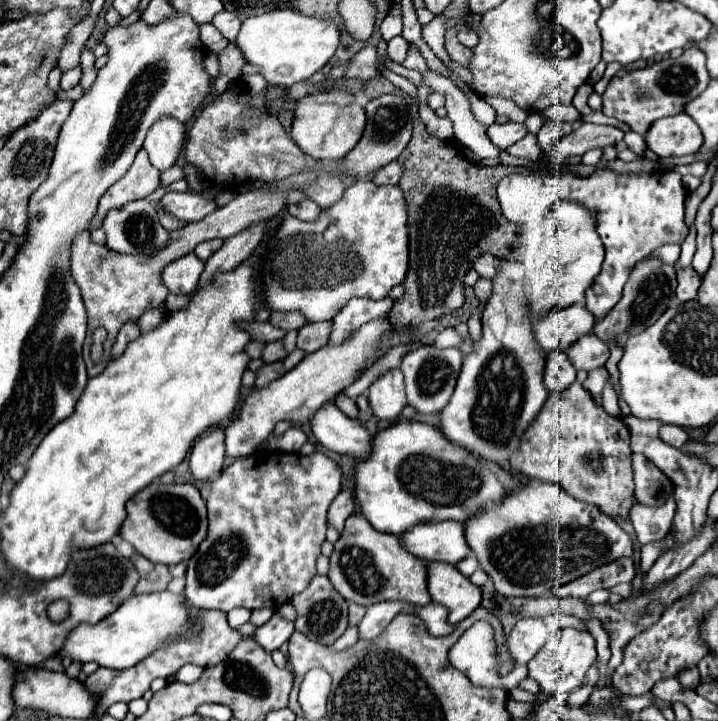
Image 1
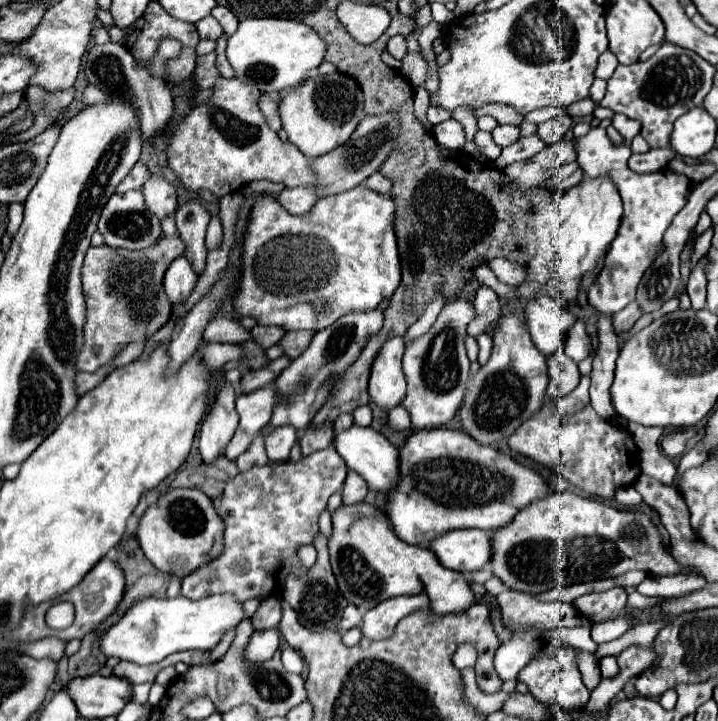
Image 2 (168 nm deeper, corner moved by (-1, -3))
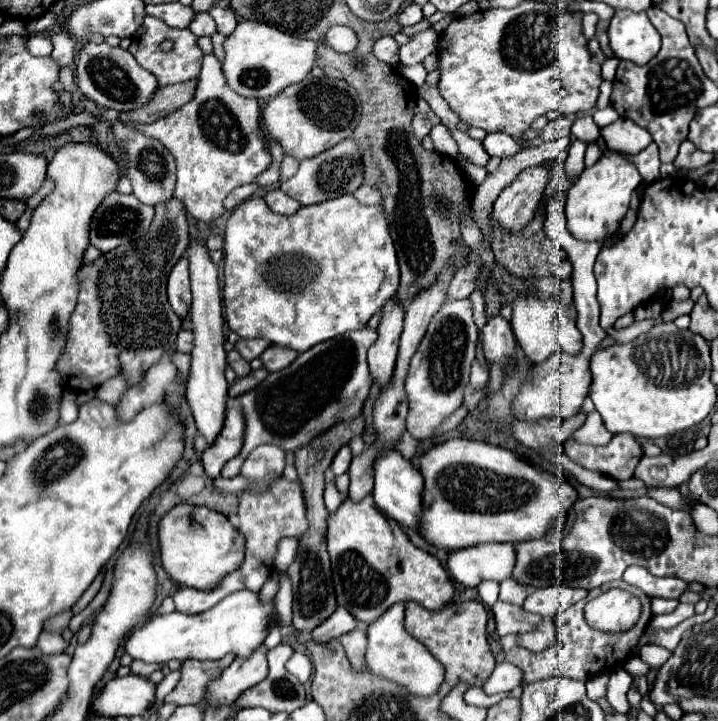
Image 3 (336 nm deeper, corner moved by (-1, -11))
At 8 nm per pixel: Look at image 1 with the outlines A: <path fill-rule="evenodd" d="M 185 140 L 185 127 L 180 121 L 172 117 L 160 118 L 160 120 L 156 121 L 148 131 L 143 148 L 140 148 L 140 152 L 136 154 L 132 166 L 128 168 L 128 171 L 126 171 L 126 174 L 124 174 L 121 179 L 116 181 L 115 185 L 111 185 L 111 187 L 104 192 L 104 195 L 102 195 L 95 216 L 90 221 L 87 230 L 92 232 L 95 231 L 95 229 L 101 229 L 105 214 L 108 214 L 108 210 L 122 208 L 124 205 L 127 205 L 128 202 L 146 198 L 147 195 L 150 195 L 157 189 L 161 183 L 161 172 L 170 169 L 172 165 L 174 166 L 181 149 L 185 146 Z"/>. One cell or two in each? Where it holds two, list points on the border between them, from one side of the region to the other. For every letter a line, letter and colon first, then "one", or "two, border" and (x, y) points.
A: two, border (143, 148), (149, 162), (161, 171)

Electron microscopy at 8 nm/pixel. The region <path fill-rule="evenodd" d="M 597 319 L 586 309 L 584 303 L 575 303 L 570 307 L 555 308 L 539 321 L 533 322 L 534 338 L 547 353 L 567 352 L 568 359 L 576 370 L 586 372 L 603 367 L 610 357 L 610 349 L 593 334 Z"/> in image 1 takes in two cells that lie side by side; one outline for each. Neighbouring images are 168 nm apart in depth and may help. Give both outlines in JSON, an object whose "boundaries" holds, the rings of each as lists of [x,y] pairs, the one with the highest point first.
{"boundaries":[[[[584,303],[555,308],[533,322],[534,338],[547,353],[567,352],[581,337],[593,334],[597,319]]],[[[595,334],[581,337],[567,351],[568,359],[576,370],[586,372],[603,367],[610,357],[610,349]]]]}

